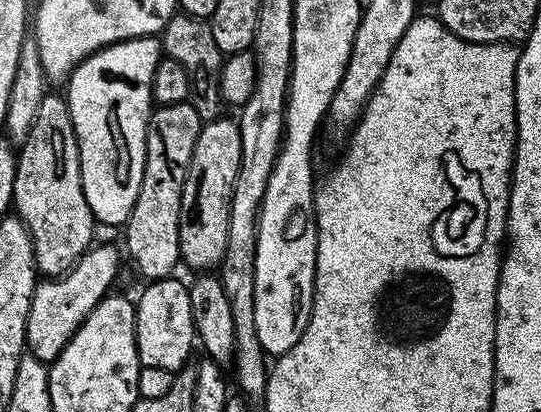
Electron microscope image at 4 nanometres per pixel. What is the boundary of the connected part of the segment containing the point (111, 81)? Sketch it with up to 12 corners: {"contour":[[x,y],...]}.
{"contour":[[133,37],[68,78],[83,195],[124,226],[163,45]]}

